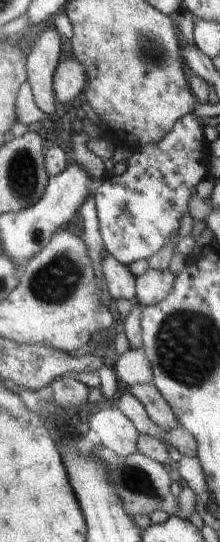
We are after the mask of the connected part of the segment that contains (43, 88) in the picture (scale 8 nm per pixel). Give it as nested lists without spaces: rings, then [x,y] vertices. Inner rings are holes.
[[[48,24],[45,26],[47,33],[40,37],[38,42],[33,47],[33,51],[28,53],[28,74],[30,75],[30,85],[32,86],[32,94],[34,96],[34,103],[39,107],[41,111],[47,113],[56,125],[57,122],[57,96],[55,91],[55,75],[59,64],[61,63],[61,31],[56,29],[54,24]]]

